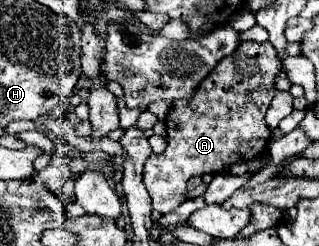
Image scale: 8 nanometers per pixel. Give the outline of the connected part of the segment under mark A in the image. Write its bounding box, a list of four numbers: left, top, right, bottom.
[144,41,280,213]

